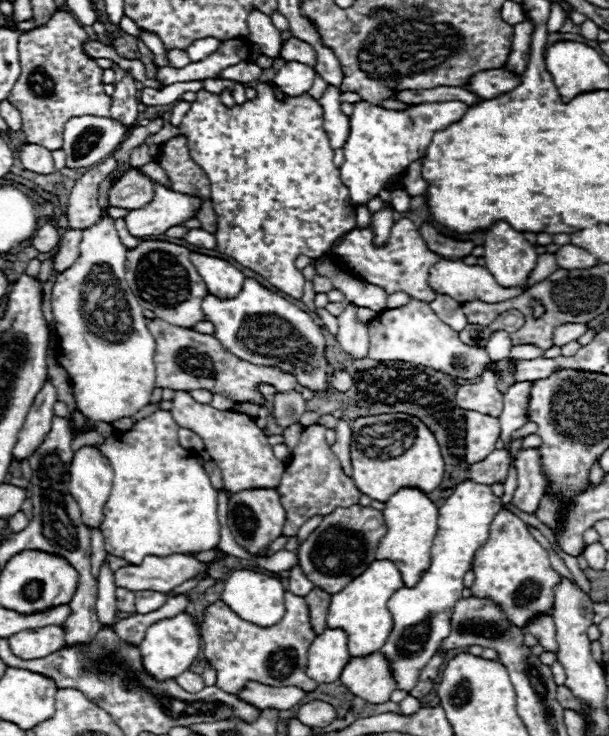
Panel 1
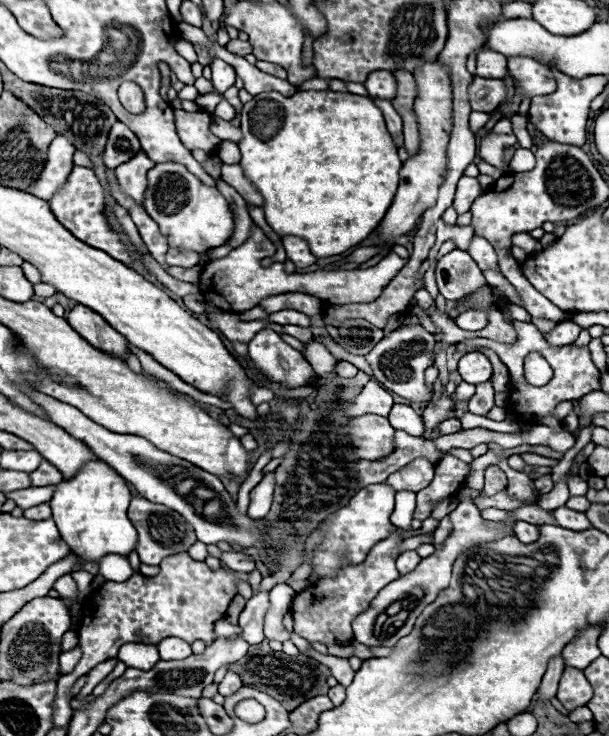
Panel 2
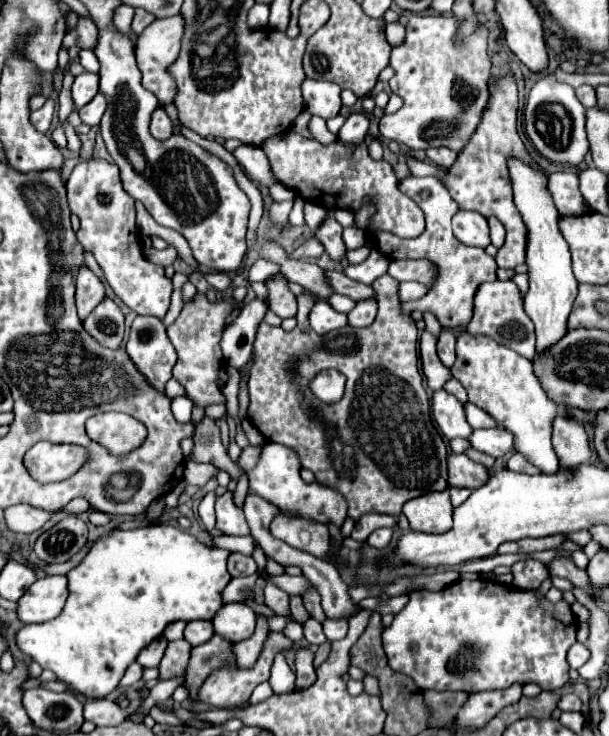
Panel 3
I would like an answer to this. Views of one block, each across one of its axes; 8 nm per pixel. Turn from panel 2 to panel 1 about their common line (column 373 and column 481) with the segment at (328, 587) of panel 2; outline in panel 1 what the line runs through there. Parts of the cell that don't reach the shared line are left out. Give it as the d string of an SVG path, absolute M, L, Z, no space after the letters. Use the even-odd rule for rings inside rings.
M508 510L496 514L488 542L474 556L472 572L476 576L470 588L472 596L498 602L502 614L506 614L506 618L510 618L518 628L526 628L536 616L548 614L554 604L552 588L560 582L558 572L550 566L548 552L534 540L526 524Z

